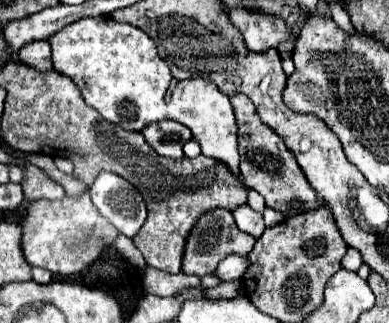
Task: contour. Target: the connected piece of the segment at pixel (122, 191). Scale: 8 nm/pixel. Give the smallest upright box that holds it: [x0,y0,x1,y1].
[90,172,146,238]

